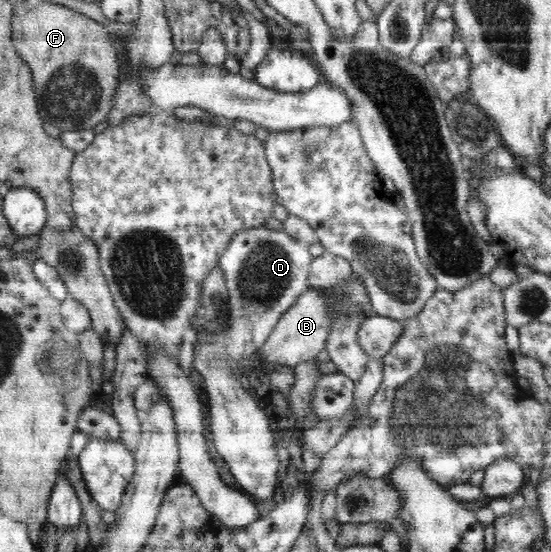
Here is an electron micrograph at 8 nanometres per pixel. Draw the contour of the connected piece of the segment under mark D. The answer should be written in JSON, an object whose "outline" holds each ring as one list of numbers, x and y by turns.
{"outline":[[264,226,238,230,219,259,228,288,228,325,208,336,198,334,195,343,193,369,202,375,207,390,212,441,240,489,252,499,272,498,278,485,280,462,268,417,252,394,241,386,238,377,242,377,250,355,260,351,282,314,309,286,309,269,314,257,308,247,285,230]]}

